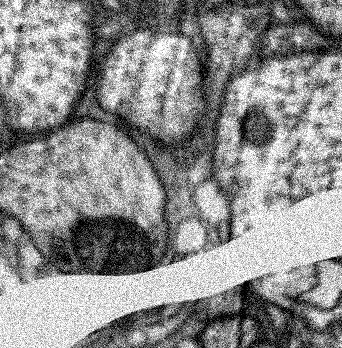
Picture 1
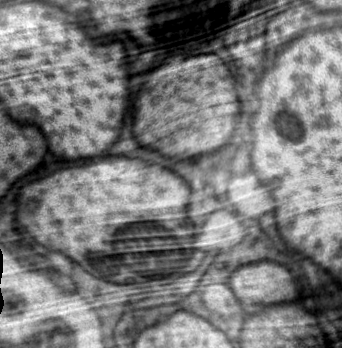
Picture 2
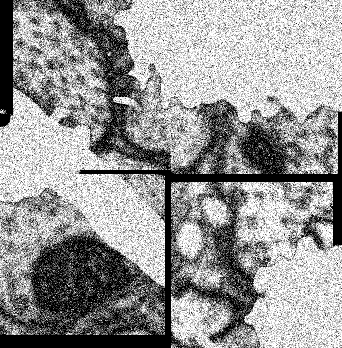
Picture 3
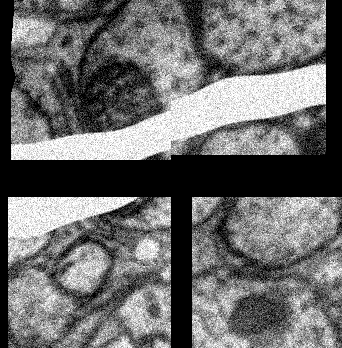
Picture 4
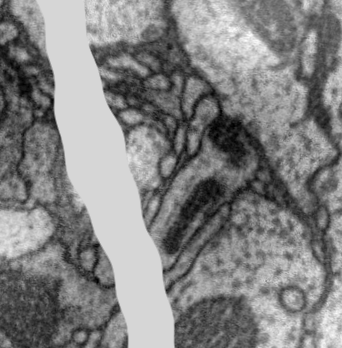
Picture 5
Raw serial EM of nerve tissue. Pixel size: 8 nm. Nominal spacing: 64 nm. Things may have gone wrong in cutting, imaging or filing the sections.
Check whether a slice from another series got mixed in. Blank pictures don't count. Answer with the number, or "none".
5

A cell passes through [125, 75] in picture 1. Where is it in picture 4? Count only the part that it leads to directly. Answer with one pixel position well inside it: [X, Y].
[284, 212]

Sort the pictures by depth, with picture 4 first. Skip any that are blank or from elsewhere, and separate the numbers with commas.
4, 3, 1, 2

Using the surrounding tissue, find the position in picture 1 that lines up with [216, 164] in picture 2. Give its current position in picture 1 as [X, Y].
[179, 166]

